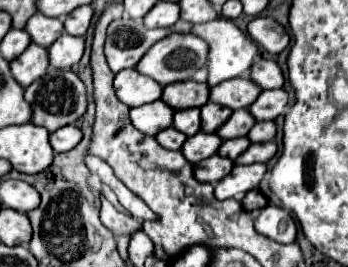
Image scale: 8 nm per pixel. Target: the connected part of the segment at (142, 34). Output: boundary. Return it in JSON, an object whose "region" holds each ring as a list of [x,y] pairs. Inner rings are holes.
{"region":[[[126,16],[110,22],[104,44],[104,56],[110,70],[118,72],[124,68],[134,68],[138,58],[142,58],[142,54],[146,54],[146,50],[168,32],[190,32],[190,24],[178,20],[174,28],[150,30],[142,22]]]}

